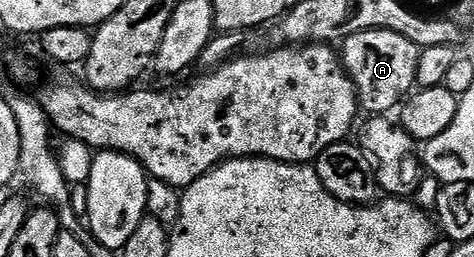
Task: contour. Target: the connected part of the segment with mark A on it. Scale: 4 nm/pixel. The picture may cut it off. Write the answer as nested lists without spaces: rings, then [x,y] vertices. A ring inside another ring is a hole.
[[[366,31],[343,40],[343,68],[357,89],[360,108],[368,116],[386,116],[412,94],[416,86],[419,52],[420,48],[413,41],[392,31]]]

